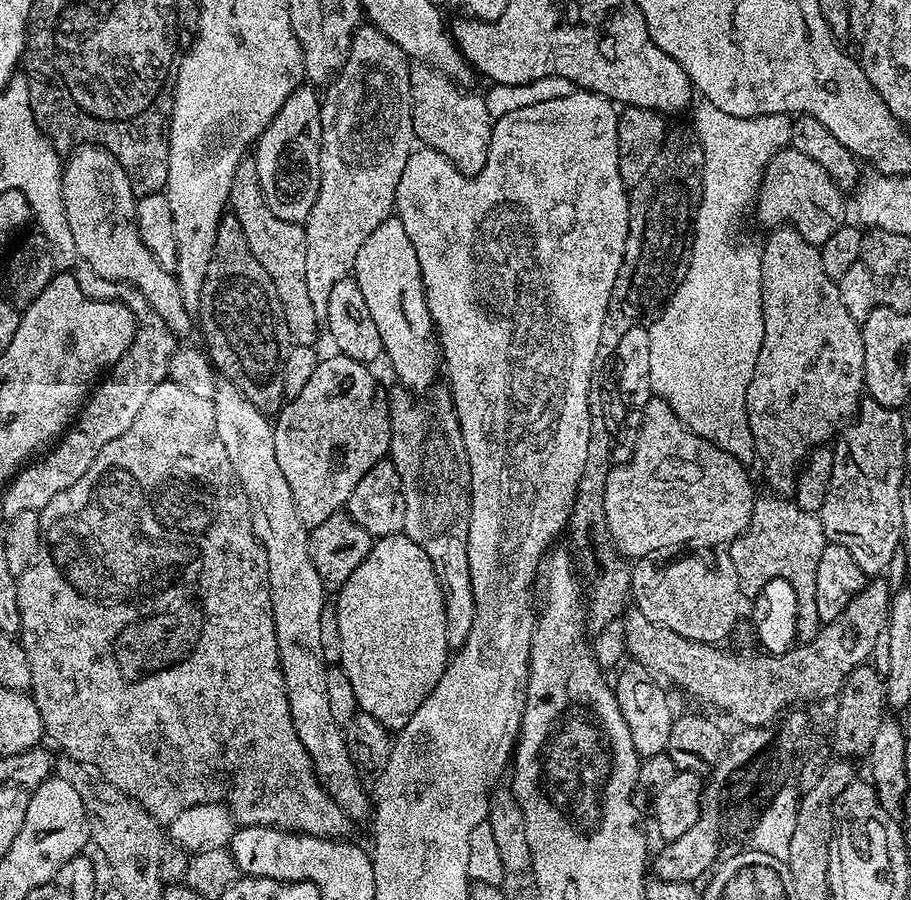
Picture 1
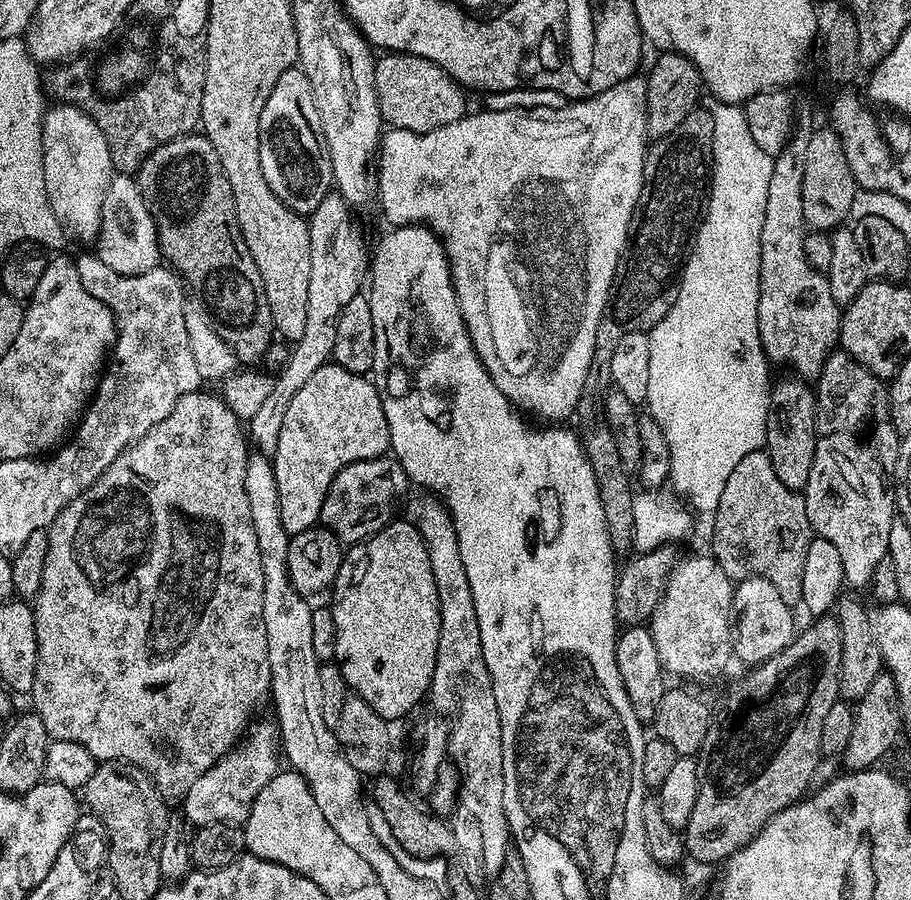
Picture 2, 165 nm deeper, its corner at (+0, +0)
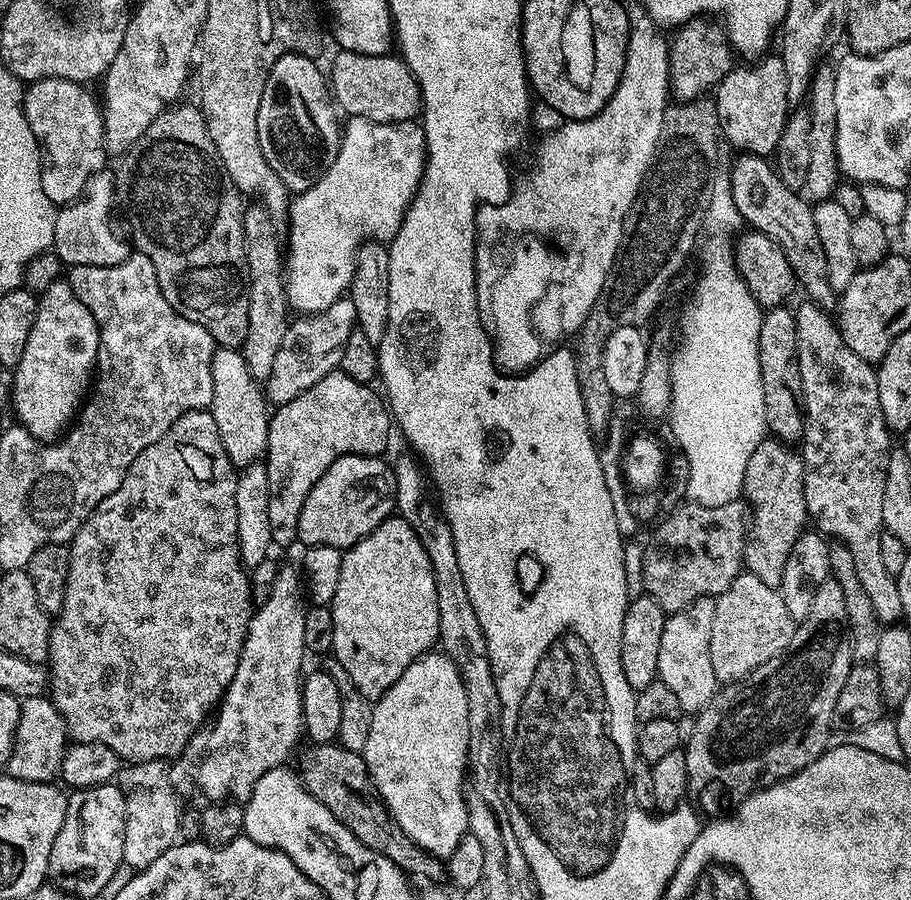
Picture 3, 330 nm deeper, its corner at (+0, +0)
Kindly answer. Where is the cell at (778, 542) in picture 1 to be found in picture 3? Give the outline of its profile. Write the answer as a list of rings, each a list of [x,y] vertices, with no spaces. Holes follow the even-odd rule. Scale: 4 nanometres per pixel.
[[[766,438],[750,454],[750,462],[746,462],[742,496],[750,505],[750,531],[744,546],[744,568],[774,589],[779,589],[786,558],[790,558],[794,542],[798,542],[809,523],[804,497],[804,462],[799,451],[792,451],[796,450],[784,441]]]

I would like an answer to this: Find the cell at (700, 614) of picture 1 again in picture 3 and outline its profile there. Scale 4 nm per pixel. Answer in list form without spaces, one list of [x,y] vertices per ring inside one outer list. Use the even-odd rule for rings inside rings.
[[[715,599],[696,600],[664,621],[662,646],[658,646],[658,680],[674,690],[674,698],[678,698],[685,713],[702,711],[718,691],[714,666],[710,666],[710,629],[714,627],[715,609]]]

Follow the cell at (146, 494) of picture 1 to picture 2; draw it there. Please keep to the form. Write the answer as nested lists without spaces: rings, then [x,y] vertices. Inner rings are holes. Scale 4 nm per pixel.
[[[197,390],[178,398],[174,410],[158,422],[140,440],[135,440],[128,445],[128,449],[103,472],[85,492],[78,494],[72,501],[64,507],[54,518],[54,522],[48,525],[48,549],[46,550],[46,570],[42,570],[42,586],[40,593],[36,595],[34,601],[34,630],[36,631],[36,641],[38,642],[38,666],[34,674],[34,686],[30,693],[32,699],[31,707],[42,718],[42,726],[46,726],[49,737],[53,740],[65,740],[66,742],[78,742],[78,746],[86,746],[90,754],[98,762],[105,760],[123,760],[126,764],[133,764],[141,768],[145,774],[154,782],[154,786],[164,795],[165,801],[183,801],[184,795],[222,758],[228,751],[235,748],[238,741],[247,733],[254,717],[257,715],[256,707],[260,703],[267,701],[270,696],[270,662],[268,661],[268,651],[266,650],[266,622],[262,622],[262,590],[264,589],[264,575],[262,574],[262,554],[258,554],[258,534],[254,534],[254,522],[250,518],[250,502],[246,502],[246,466],[250,455],[250,444],[246,439],[245,429],[239,416],[226,406],[226,402],[219,395],[211,396],[205,390]]]

